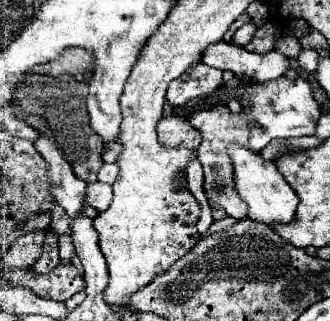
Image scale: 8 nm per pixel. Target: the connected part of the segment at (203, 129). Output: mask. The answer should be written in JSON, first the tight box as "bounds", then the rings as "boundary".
{"bounds":[189,105,249,219],"boundary":[[[217,105],[213,109],[203,109],[203,111],[193,113],[189,117],[189,123],[203,137],[203,143],[197,151],[197,157],[205,169],[203,187],[205,187],[205,195],[207,195],[209,203],[225,209],[227,215],[233,219],[245,219],[247,217],[247,205],[239,199],[239,195],[233,189],[233,167],[231,167],[231,159],[227,155],[227,145],[239,143],[243,147],[249,147],[249,143],[247,143],[247,139],[249,139],[247,115],[245,113],[229,113],[229,109],[225,105]]]}

